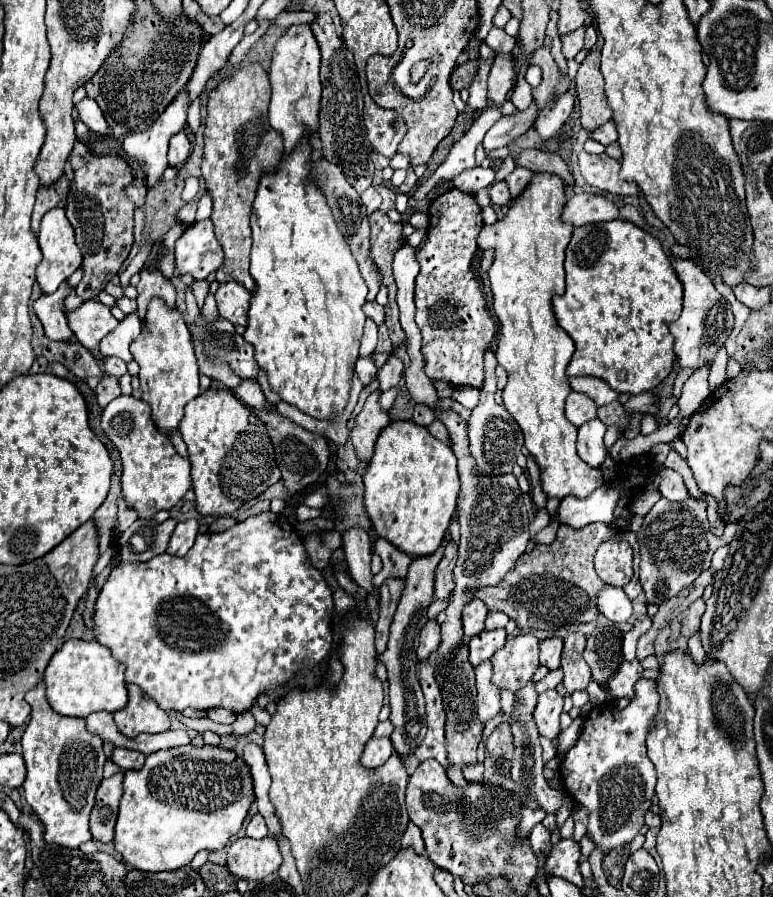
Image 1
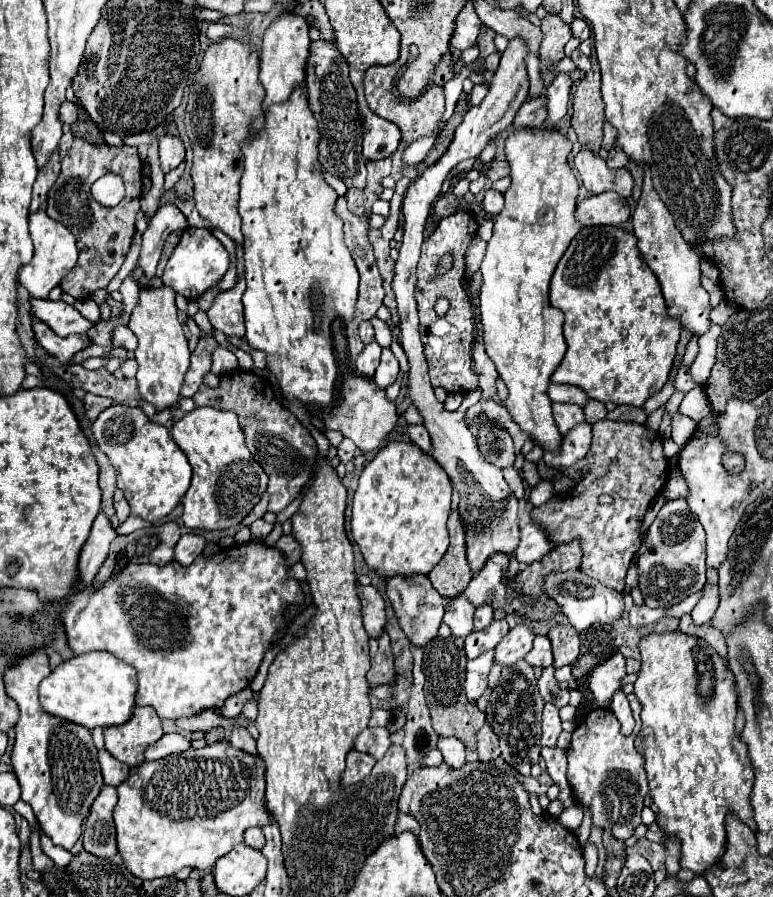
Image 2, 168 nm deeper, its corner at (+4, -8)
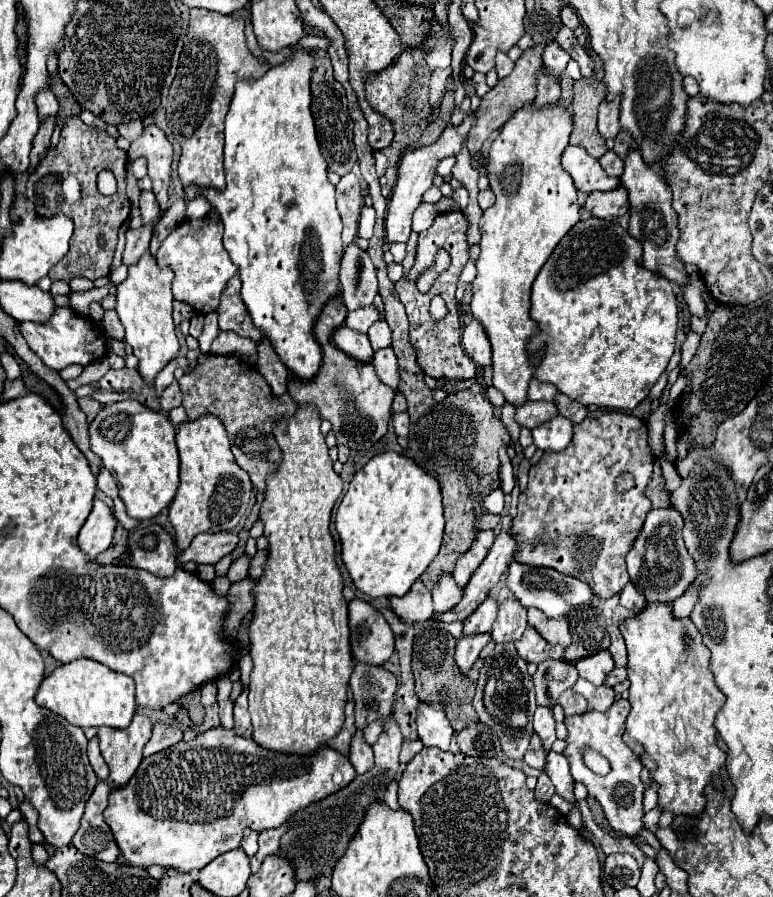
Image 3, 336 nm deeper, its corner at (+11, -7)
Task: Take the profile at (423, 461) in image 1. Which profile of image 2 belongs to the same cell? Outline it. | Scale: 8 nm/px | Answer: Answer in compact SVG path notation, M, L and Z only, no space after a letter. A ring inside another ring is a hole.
M405 441L387 443L375 455L375 459L365 465L359 477L359 487L353 497L351 533L357 545L361 547L361 553L369 569L377 571L381 577L411 575L411 573L427 575L445 555L449 545L447 517L451 511L451 495L453 495L451 479L429 453L421 451L415 443Z

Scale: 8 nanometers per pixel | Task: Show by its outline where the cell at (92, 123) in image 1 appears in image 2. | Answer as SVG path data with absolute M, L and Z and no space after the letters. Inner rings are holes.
M65 101L65 103L61 105L59 117L61 117L61 121L63 121L63 123L69 123L69 125L73 125L73 123L77 121L77 117L79 117L77 105L75 105L75 103L71 103L71 101Z

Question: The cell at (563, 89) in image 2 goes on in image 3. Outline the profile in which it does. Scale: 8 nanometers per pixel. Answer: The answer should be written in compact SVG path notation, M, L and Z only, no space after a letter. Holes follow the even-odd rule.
M550 42L544 48L544 66L552 72L552 76L560 76L570 60L568 52L564 52L564 48L558 42Z

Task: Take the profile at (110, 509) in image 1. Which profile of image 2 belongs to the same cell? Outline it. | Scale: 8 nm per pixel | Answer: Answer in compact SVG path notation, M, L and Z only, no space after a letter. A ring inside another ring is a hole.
M93 449L95 457L97 457L97 463L99 463L99 487L103 491L103 505L101 505L101 511L111 519L115 515L115 509L113 509L113 493L115 493L115 471L113 471L113 465L109 463L109 459L99 451L99 449Z

